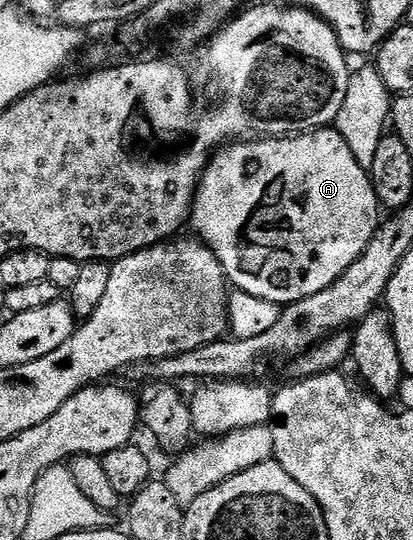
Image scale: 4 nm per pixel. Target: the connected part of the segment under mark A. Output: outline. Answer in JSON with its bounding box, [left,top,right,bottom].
[190,127,371,306]

